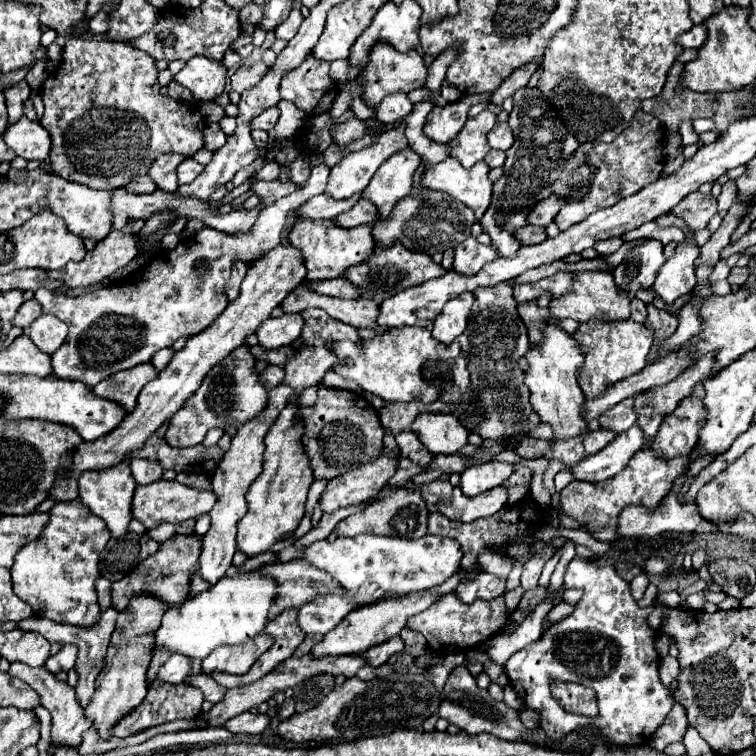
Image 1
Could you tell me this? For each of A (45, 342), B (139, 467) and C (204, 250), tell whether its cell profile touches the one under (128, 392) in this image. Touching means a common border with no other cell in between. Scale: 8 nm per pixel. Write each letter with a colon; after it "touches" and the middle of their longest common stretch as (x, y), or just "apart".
A: apart
B: apart
C: touches (120, 371)

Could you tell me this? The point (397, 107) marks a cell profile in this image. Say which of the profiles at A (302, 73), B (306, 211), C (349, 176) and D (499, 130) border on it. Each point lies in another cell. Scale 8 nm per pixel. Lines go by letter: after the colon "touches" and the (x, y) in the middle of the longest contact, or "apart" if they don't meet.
A: apart
B: apart
C: touches (395, 123)
D: apart

